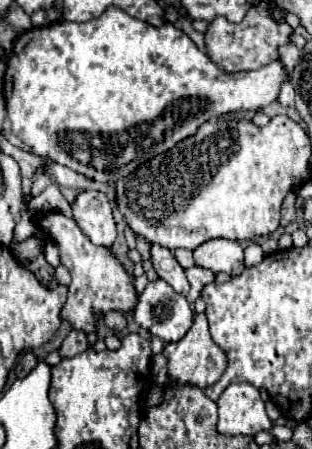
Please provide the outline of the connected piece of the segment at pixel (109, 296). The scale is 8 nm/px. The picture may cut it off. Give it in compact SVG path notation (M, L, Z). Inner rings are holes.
M53 212L49 216L39 216L37 224L49 234L53 242L57 242L61 250L61 264L67 266L71 274L71 284L69 284L69 298L63 306L61 318L67 320L73 328L83 330L83 332L95 332L95 318L93 312L109 312L109 310L119 310L127 312L133 310L137 304L137 292L131 284L131 274L127 274L121 264L111 256L109 248L95 246L87 236L79 230L75 220Z

